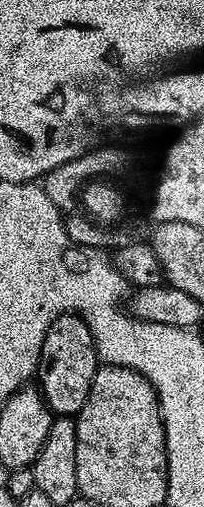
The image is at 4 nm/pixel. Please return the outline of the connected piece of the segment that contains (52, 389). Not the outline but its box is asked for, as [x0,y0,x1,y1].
[35,313,98,417]

